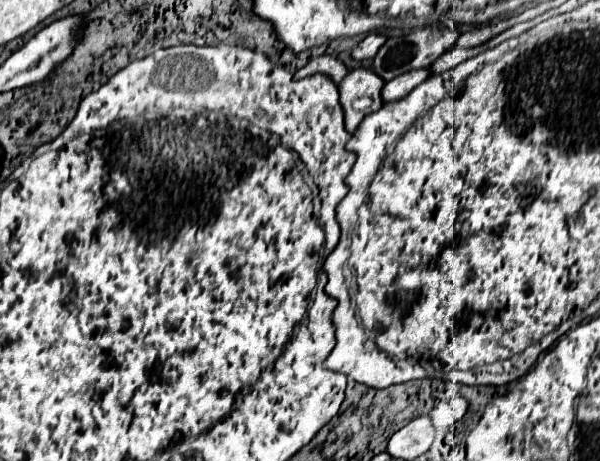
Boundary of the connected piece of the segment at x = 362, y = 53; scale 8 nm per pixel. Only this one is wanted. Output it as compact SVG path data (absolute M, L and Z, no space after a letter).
M367 34L367 38L363 42L359 42L359 46L353 50L353 58L355 60L369 60L379 52L379 46L385 44L385 36L383 34Z

